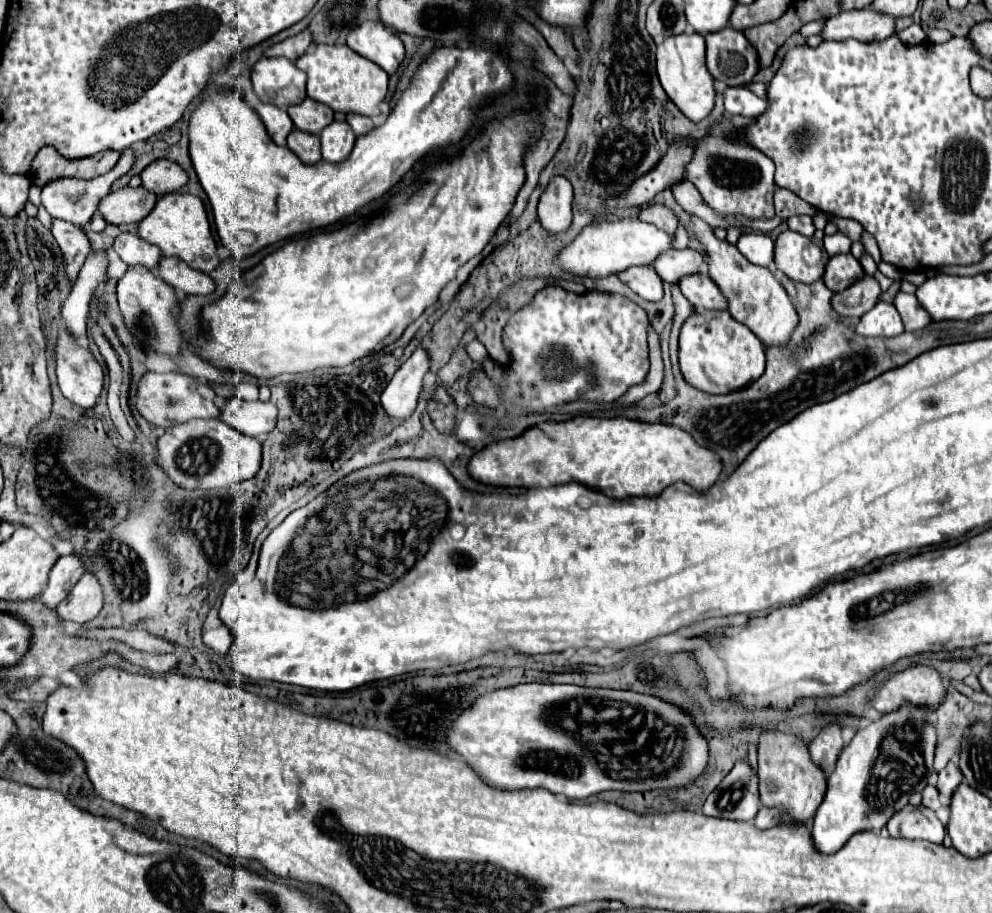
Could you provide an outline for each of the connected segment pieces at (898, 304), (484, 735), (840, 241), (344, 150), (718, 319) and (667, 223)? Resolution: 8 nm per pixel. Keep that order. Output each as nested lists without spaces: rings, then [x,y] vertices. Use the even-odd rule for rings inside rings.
[[[898,293],[894,299],[894,307],[898,309],[906,331],[920,331],[930,323],[930,317],[926,317],[926,309],[918,305],[918,299],[908,293]]]
[[[528,683],[528,685],[514,685],[506,689],[496,689],[492,693],[480,695],[474,705],[464,709],[454,723],[446,729],[446,743],[452,751],[456,751],[464,761],[474,769],[474,773],[490,787],[494,789],[522,789],[522,787],[544,787],[550,793],[564,795],[568,799],[586,799],[590,795],[596,795],[600,791],[618,789],[618,791],[652,791],[652,789],[668,789],[668,787],[680,787],[692,783],[706,767],[708,763],[708,745],[706,739],[698,733],[698,729],[692,725],[692,719],[682,713],[682,709],[662,703],[658,697],[634,693],[634,691],[614,691],[614,689],[590,689],[590,687],[578,687],[578,685],[546,685],[546,683]],[[648,715],[654,715],[654,723],[648,723]]]
[[[834,233],[834,235],[824,237],[824,249],[828,251],[830,257],[838,255],[838,253],[848,253],[850,245],[852,245],[852,241],[844,233]]]
[[[332,121],[320,133],[322,159],[330,161],[330,163],[344,161],[350,155],[354,141],[356,141],[356,135],[346,121]]]
[[[726,309],[690,315],[680,329],[678,363],[686,383],[704,393],[730,393],[746,387],[764,373],[764,343]]]
[[[650,205],[638,217],[642,221],[646,221],[646,223],[656,225],[658,229],[664,229],[670,237],[676,237],[678,219],[674,217],[674,213],[670,209],[666,209],[666,205]]]

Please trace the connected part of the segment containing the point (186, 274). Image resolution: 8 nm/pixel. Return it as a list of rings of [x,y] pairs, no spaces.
[[[162,257],[158,273],[168,285],[178,287],[188,295],[208,295],[214,291],[214,281],[206,273],[192,269],[178,257]]]

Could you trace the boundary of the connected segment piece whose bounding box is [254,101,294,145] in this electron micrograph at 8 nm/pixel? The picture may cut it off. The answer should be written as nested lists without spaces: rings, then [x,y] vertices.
[[[256,101],[254,103],[254,111],[262,119],[262,123],[264,123],[268,135],[272,137],[272,141],[276,145],[286,145],[286,137],[288,137],[288,133],[294,127],[294,123],[288,117],[286,109],[276,107],[276,105],[268,105],[268,103],[262,103],[262,101]]]

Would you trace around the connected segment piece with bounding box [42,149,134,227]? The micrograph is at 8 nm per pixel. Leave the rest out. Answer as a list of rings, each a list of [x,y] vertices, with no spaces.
[[[128,149],[126,153],[122,153],[122,157],[118,159],[118,163],[114,165],[112,171],[108,171],[106,175],[100,175],[100,177],[94,177],[94,179],[70,179],[70,177],[60,177],[60,179],[54,179],[54,181],[48,181],[44,187],[42,187],[42,205],[46,207],[46,211],[52,215],[52,217],[58,217],[58,219],[66,219],[78,227],[84,227],[90,217],[96,213],[96,207],[100,203],[100,199],[104,195],[110,193],[110,185],[122,177],[130,167],[132,167],[132,149]]]

